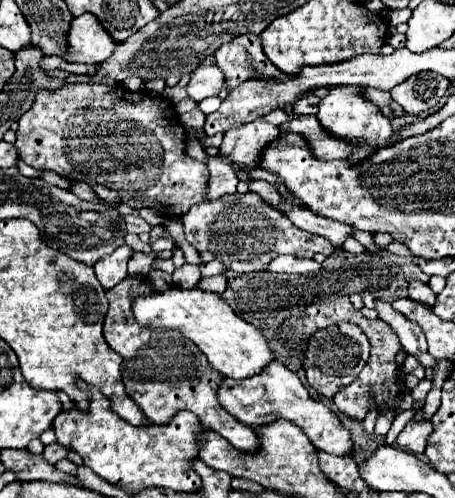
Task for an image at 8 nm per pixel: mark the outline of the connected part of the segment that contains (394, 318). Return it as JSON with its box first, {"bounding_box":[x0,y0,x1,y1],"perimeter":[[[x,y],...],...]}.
{"bounding_box":[376,300,436,370],"perimeter":[[[376,300],[376,312],[396,332],[396,336],[400,338],[402,350],[406,354],[416,356],[420,366],[426,370],[436,366],[436,358],[428,354],[424,332],[420,332],[418,324],[412,324],[412,320],[404,320],[404,316],[400,316],[396,310],[392,310],[388,302],[382,302],[382,300]]]}

